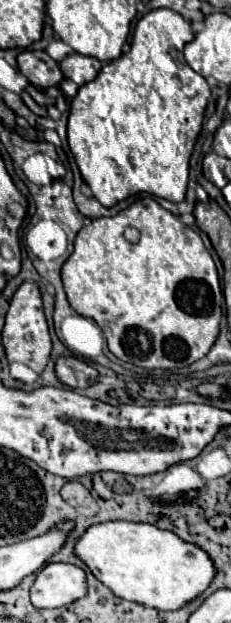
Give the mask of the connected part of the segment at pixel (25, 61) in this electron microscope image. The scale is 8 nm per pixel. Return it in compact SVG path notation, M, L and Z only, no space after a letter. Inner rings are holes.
M23 50L17 56L17 66L21 74L39 88L57 86L63 80L59 64L45 50Z

